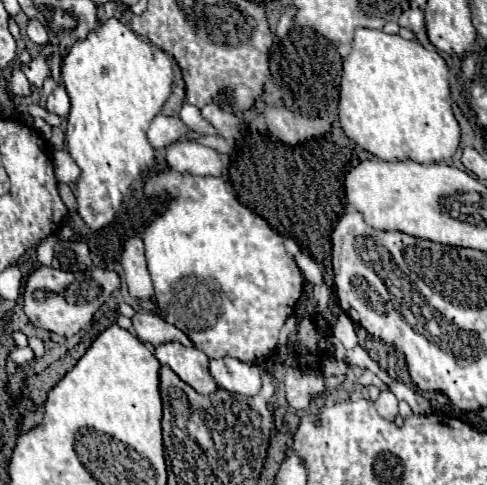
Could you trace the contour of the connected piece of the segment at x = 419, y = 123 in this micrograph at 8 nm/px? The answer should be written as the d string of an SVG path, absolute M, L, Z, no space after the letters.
M358 28L352 42L352 52L344 58L344 72L340 82L338 122L344 134L366 152L380 160L416 160L420 164L442 162L456 154L460 142L460 128L452 114L452 96L448 82L448 66L442 56L428 52L422 44L404 40L382 30Z

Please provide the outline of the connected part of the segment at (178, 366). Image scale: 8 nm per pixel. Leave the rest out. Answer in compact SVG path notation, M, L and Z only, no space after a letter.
M164 342L156 346L154 356L160 360L160 364L168 364L180 376L180 380L196 388L196 392L212 394L218 388L208 372L208 356L198 348L186 348L180 342Z

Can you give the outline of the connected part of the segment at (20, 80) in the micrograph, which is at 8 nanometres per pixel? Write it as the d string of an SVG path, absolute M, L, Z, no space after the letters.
M16 68L16 70L12 72L10 92L12 92L12 96L16 96L16 98L22 98L22 96L28 96L28 94L30 94L30 84L28 84L28 80L26 80L26 76L24 76L24 72L22 72L20 68Z

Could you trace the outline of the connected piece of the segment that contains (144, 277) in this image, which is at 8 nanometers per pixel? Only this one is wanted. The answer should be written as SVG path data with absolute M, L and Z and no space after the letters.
M130 236L124 242L122 258L124 266L124 282L128 286L128 292L132 298L152 298L154 300L154 290L152 290L152 280L146 270L146 258L144 258L144 246L140 236Z

